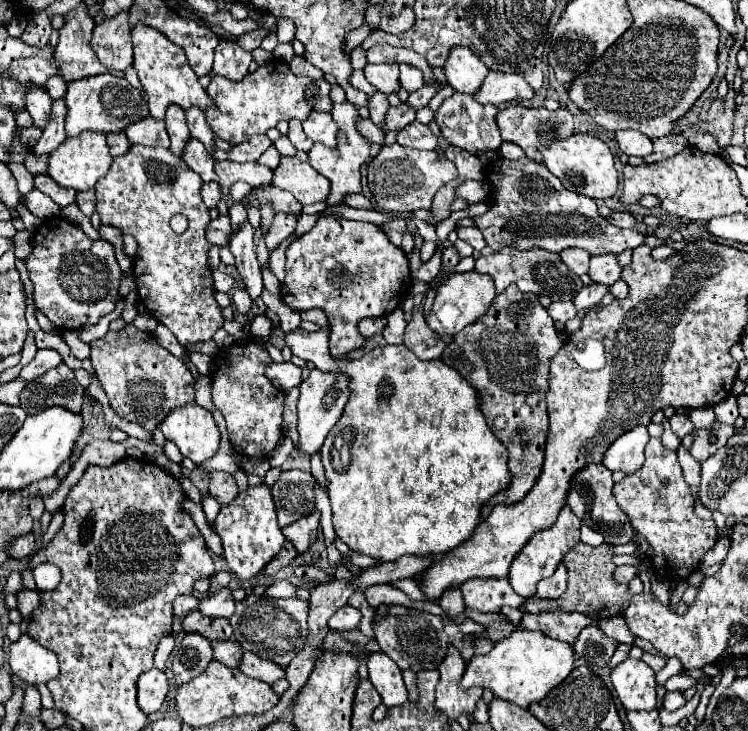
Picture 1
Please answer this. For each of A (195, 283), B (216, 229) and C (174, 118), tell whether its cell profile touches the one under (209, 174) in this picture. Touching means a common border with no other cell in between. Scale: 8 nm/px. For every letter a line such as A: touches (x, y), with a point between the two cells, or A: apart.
A: touches (191, 169)
B: apart
C: touches (184, 145)

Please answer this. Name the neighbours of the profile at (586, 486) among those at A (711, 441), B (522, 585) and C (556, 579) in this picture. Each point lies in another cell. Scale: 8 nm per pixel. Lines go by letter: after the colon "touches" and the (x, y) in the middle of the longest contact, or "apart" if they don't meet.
A: apart
B: touches (574, 513)
C: apart

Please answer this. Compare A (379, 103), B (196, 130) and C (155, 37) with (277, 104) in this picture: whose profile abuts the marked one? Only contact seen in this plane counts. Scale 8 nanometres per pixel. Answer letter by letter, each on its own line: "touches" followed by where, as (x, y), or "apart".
A: apart
B: touches (209, 124)
C: touches (209, 99)

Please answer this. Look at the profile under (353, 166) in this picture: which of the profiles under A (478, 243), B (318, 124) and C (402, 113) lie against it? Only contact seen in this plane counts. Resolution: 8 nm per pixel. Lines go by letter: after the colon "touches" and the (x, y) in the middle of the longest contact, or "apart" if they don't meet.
A: apart
B: touches (337, 134)
C: apart

